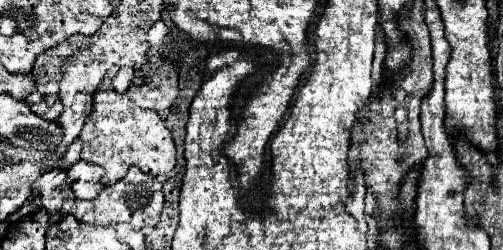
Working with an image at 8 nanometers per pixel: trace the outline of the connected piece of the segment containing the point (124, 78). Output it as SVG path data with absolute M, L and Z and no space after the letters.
M122 67L120 71L118 71L118 75L112 79L112 87L114 87L114 91L116 93L126 93L126 89L128 89L128 85L132 83L132 77L134 77L134 69L132 67Z

